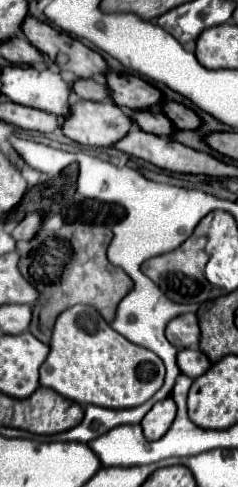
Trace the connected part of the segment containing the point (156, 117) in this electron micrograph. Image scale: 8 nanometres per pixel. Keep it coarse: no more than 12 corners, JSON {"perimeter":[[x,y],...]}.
{"perimeter":[[163,110],[131,114],[137,126],[157,136],[177,132]]}

